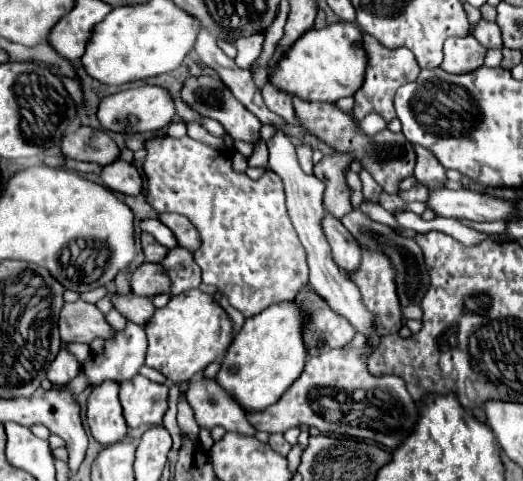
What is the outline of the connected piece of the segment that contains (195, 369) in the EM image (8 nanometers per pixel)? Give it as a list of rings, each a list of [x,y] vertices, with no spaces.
[[[193,289],[193,291],[173,295],[171,301],[163,309],[157,309],[155,317],[145,325],[145,333],[149,337],[145,365],[161,371],[173,383],[183,383],[183,381],[193,379],[195,375],[201,375],[201,371],[209,363],[219,361],[223,357],[223,353],[227,351],[227,347],[231,345],[231,339],[233,339],[233,323],[231,323],[229,315],[221,309],[221,305],[211,295],[207,295],[199,289]]]

